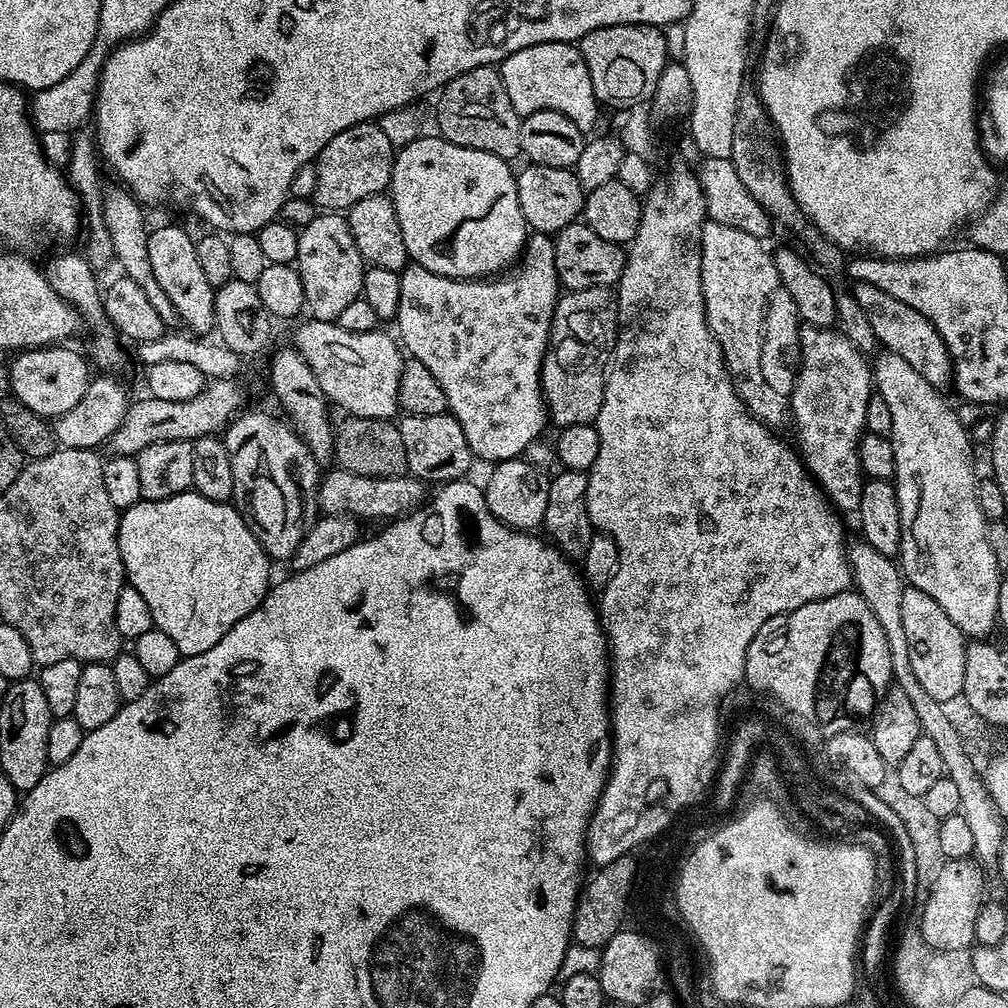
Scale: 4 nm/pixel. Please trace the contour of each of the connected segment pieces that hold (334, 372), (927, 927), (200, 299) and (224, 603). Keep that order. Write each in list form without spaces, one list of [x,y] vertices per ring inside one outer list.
[[[305,320],[305,324],[296,332],[294,347],[306,366],[310,366],[310,370],[314,372],[314,378],[318,378],[318,386],[322,386],[325,397],[335,407],[337,404],[338,407],[345,408],[343,411],[347,415],[392,420],[398,412],[398,382],[405,361],[401,345],[393,337],[392,341],[383,330],[354,334],[350,330],[342,330],[340,324],[330,320]]]
[[[975,859],[946,860],[945,865],[935,879],[934,886],[930,888],[926,908],[921,918],[920,932],[922,938],[936,950],[962,950],[971,949],[974,944],[974,922],[978,918],[978,910],[984,905],[984,872],[975,864]]]
[[[164,224],[161,228],[153,227],[148,233],[148,249],[154,278],[158,278],[158,286],[166,290],[167,297],[174,304],[174,310],[178,310],[180,324],[192,334],[211,333],[216,326],[214,318],[216,294],[200,269],[194,236],[176,224]]]
[[[195,490],[161,500],[142,498],[134,506],[123,509],[118,546],[127,583],[142,594],[146,606],[150,606],[153,625],[178,645],[181,657],[206,654],[234,622],[242,622],[246,614],[263,602],[273,579],[273,565],[266,550],[262,550],[258,538],[254,538],[235,506],[210,502],[210,498],[202,498]]]

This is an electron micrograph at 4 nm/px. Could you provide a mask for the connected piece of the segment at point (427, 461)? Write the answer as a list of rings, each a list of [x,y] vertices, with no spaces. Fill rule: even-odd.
[[[404,414],[399,417],[398,427],[402,434],[402,446],[406,449],[406,466],[412,476],[423,482],[447,482],[462,480],[469,475],[468,467],[474,463],[470,442],[466,442],[462,426],[458,426],[458,422],[451,414]]]

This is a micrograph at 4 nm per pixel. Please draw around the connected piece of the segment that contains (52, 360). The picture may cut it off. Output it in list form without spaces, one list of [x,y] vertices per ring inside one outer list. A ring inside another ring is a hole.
[[[45,346],[21,351],[20,356],[8,368],[8,384],[12,387],[11,395],[22,406],[34,410],[34,414],[45,418],[55,418],[74,410],[82,402],[90,379],[90,364],[83,355],[79,356],[72,346]]]

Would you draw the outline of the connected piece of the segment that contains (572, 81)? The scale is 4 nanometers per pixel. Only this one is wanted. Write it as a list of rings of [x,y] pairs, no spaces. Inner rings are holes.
[[[546,42],[526,46],[507,56],[498,71],[506,86],[506,94],[510,94],[510,102],[514,102],[514,110],[518,110],[521,118],[538,110],[558,110],[558,114],[566,114],[580,132],[588,134],[593,131],[591,128],[602,108],[590,82],[590,70],[586,70],[586,62],[575,43]]]

